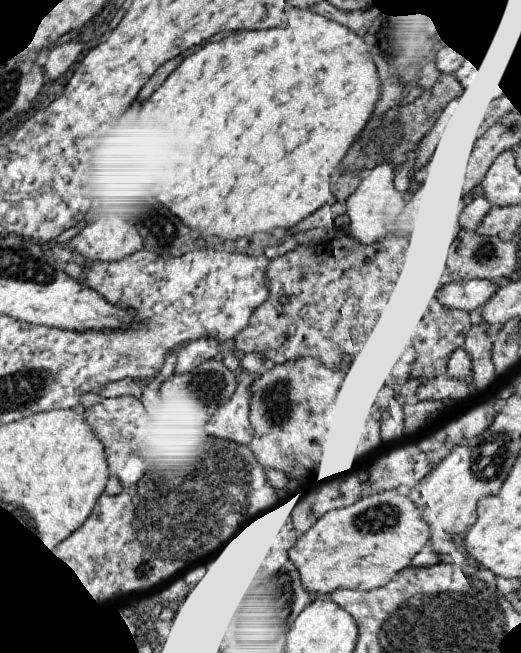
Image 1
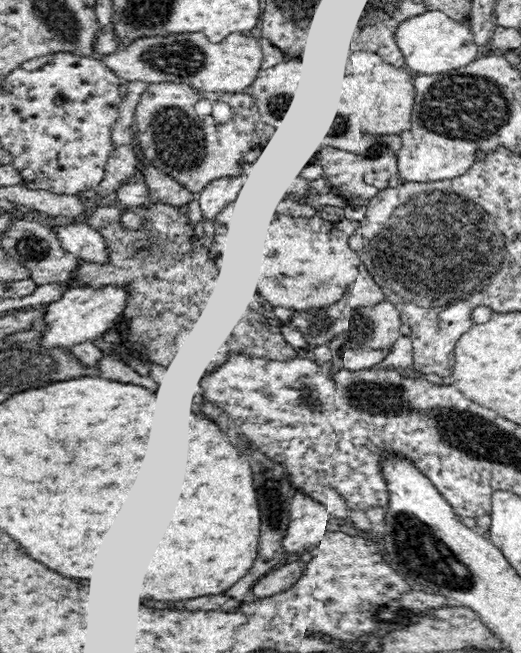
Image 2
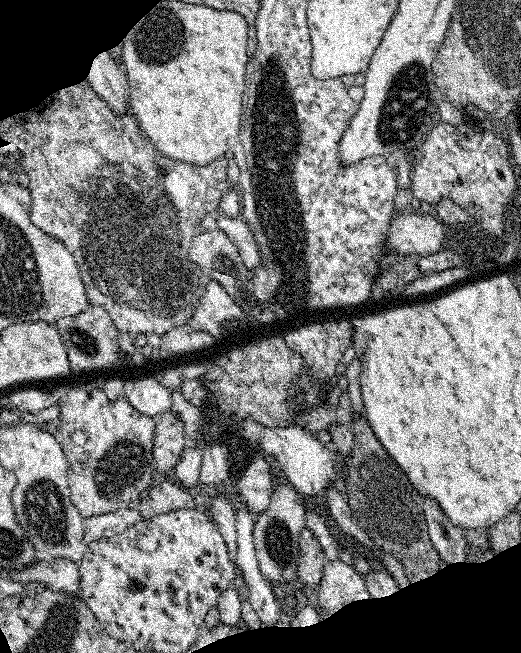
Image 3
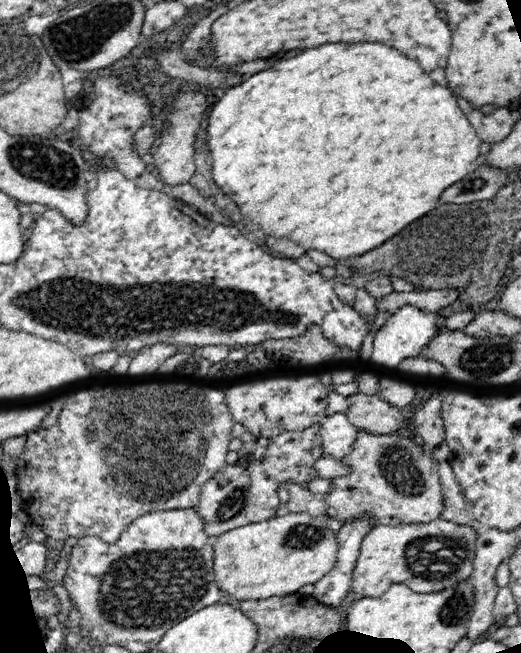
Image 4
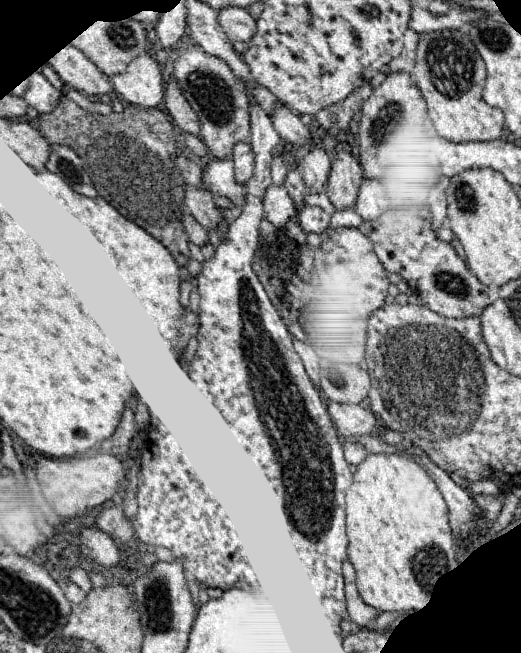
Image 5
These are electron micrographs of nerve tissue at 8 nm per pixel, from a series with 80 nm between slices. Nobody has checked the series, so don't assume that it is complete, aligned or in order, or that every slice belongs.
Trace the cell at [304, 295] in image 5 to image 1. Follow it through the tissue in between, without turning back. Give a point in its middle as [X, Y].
[230, 422]

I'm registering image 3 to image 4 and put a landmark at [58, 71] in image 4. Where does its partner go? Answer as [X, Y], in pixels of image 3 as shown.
[497, 105]

